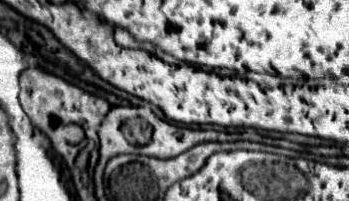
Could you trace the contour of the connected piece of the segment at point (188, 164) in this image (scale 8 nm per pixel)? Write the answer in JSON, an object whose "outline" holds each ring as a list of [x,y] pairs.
{"outline":[[[200,143],[174,159],[154,159],[146,155],[138,155],[138,161],[148,165],[154,175],[170,175],[170,185],[172,185],[180,179],[198,173],[210,155],[218,151],[234,151],[234,149],[238,149],[238,143]]]}

